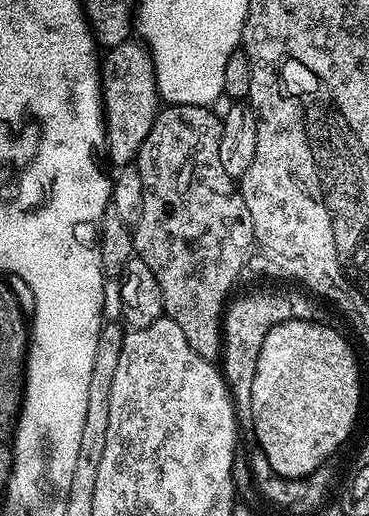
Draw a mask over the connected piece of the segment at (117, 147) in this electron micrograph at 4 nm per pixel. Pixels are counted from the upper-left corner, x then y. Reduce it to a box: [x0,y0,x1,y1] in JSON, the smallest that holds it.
[99,41,161,169]

